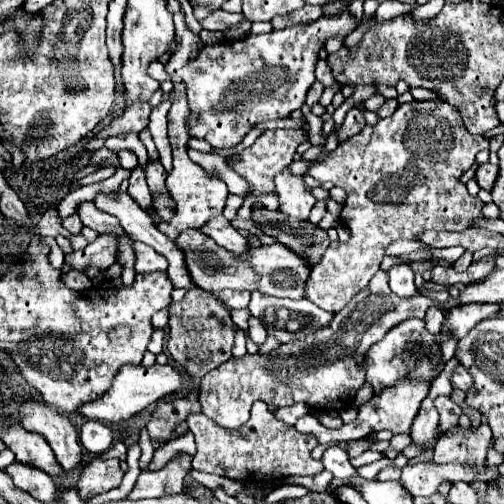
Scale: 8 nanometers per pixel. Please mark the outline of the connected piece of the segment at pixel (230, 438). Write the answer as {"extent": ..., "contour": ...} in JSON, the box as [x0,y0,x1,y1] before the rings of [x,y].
{"extent":[187,402,323,484],"contour":[[[255,402],[251,408],[251,418],[237,430],[221,430],[221,426],[217,426],[203,414],[191,414],[187,418],[187,426],[195,434],[197,442],[193,468],[205,474],[217,474],[239,482],[261,484],[291,474],[313,476],[323,470],[321,462],[313,460],[311,456],[311,450],[317,446],[317,440],[277,420],[269,412],[265,402]]]}

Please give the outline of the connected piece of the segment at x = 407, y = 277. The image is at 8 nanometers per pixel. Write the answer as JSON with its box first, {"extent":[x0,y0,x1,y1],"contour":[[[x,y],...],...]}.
{"extent":[389,264,417,298],"contour":[[[397,264],[389,270],[389,286],[401,298],[413,298],[413,294],[417,294],[417,286],[413,278],[415,274],[409,268],[409,264]]]}

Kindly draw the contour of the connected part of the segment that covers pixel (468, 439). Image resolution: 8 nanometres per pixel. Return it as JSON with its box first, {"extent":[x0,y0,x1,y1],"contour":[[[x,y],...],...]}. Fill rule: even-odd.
{"extent":[433,424,491,470],"contour":[[[481,424],[473,430],[463,430],[461,426],[455,426],[437,440],[437,446],[433,450],[433,462],[471,464],[475,470],[481,470],[487,462],[489,442],[491,428],[487,424]]]}

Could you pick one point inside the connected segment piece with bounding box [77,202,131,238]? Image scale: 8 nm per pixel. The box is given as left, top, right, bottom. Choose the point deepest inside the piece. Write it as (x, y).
(101, 221)

